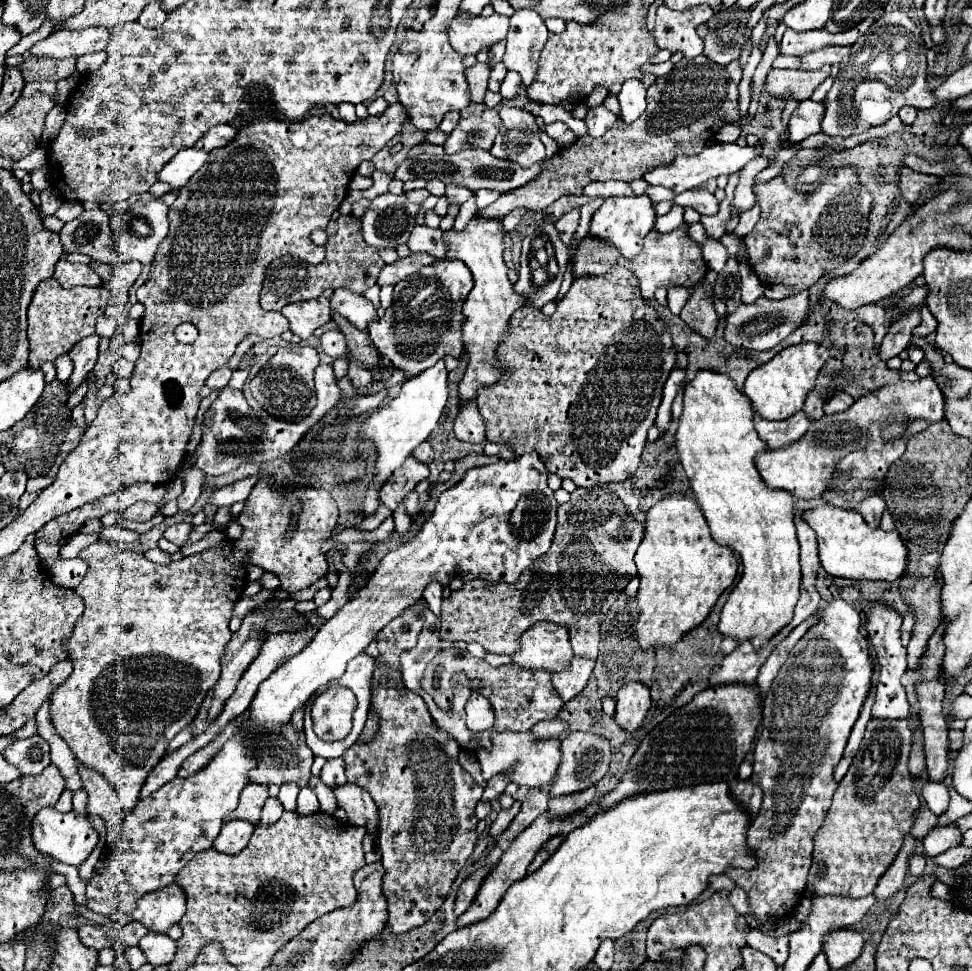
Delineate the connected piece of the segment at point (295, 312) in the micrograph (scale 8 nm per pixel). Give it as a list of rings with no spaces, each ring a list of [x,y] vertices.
[[[324,291],[318,299],[298,301],[286,305],[280,313],[290,321],[290,331],[300,339],[308,339],[316,327],[322,327],[330,321],[330,295],[332,291]]]

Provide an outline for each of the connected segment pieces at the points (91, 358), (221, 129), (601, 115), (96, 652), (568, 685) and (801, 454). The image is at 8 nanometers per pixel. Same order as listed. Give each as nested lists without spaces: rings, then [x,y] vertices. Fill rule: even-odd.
[[[90,335],[90,337],[84,337],[80,343],[76,343],[76,347],[68,353],[74,361],[74,373],[72,377],[68,379],[66,387],[68,387],[68,393],[74,393],[82,381],[86,381],[86,377],[92,373],[94,365],[96,365],[96,355],[98,355],[98,337],[96,335]]]
[[[214,125],[204,135],[204,139],[200,139],[196,143],[196,149],[200,149],[200,151],[212,151],[212,149],[226,147],[226,143],[232,141],[236,137],[236,133],[238,133],[238,129],[232,127],[232,125]]]
[[[604,105],[588,109],[587,115],[584,118],[588,135],[602,137],[610,127],[613,127],[616,119],[618,119],[618,115],[609,111]]]
[[[272,477],[260,479],[246,499],[246,507],[238,515],[238,523],[242,525],[240,539],[224,541],[198,555],[158,565],[148,561],[142,553],[124,551],[106,541],[96,541],[78,553],[78,557],[88,563],[88,573],[76,587],[76,593],[84,599],[86,611],[76,621],[72,635],[64,641],[64,651],[74,671],[70,679],[52,693],[50,715],[58,735],[68,743],[74,757],[84,767],[104,775],[116,789],[124,811],[130,811],[138,803],[146,775],[162,759],[168,743],[192,723],[206,693],[216,685],[220,677],[220,657],[230,641],[228,621],[238,593],[244,591],[248,563],[276,573],[286,593],[306,589],[328,573],[320,545],[330,539],[330,531],[338,525],[336,501],[328,491],[312,485],[302,485],[294,491],[274,489],[272,485]],[[296,505],[300,505],[298,525],[290,527]]]
[[[574,657],[568,671],[552,673],[552,683],[564,701],[576,697],[588,683],[588,677],[594,669],[594,659],[590,657]]]
[[[930,375],[916,383],[900,381],[896,385],[884,385],[876,391],[870,391],[868,395],[862,395],[858,401],[854,401],[854,405],[848,411],[836,415],[824,415],[822,419],[812,423],[808,435],[804,435],[800,443],[792,443],[792,447],[768,449],[756,455],[756,469],[768,487],[790,491],[792,495],[802,499],[822,497],[822,493],[826,491],[826,483],[834,475],[836,463],[850,451],[858,451],[862,447],[866,439],[866,431],[872,423],[884,423],[886,425],[884,437],[892,439],[898,433],[904,433],[906,427],[918,419],[926,419],[928,423],[936,423],[944,419],[944,397]],[[890,413],[904,413],[908,417],[908,423],[886,425]]]

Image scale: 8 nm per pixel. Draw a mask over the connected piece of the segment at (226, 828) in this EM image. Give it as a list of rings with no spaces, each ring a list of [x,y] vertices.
[[[228,821],[228,823],[222,825],[222,831],[216,837],[214,847],[216,847],[216,851],[222,851],[226,855],[236,855],[248,845],[252,831],[254,831],[252,823]]]

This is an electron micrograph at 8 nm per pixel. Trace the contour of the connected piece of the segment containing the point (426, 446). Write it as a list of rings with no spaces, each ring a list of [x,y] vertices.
[[[424,441],[424,443],[420,443],[416,449],[414,449],[414,453],[412,453],[418,461],[422,461],[422,463],[426,463],[426,465],[430,465],[432,463],[432,459],[434,459],[434,451],[432,451],[432,447],[430,447],[430,443],[428,441]]]

